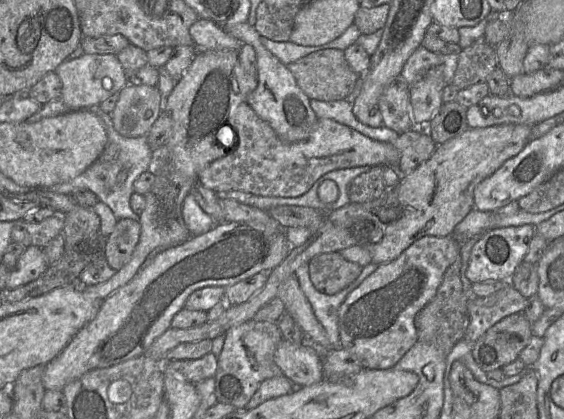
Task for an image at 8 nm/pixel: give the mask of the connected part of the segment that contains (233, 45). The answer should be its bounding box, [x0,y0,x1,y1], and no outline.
[189,18,242,52]

